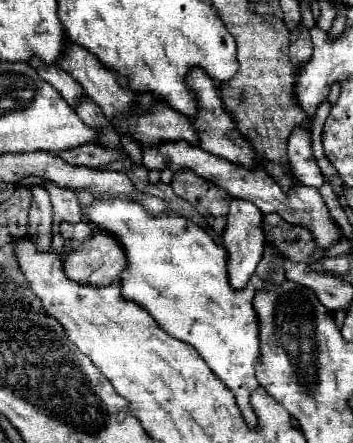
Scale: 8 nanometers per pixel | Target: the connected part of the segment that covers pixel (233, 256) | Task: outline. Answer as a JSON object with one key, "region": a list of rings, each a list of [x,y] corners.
{"region":[[[232,198],[230,202],[230,214],[228,214],[228,224],[226,224],[226,238],[224,238],[224,248],[228,250],[228,274],[230,274],[230,284],[234,288],[244,288],[254,274],[258,262],[262,260],[264,252],[264,230],[262,230],[262,214],[260,210],[242,198]]]}

